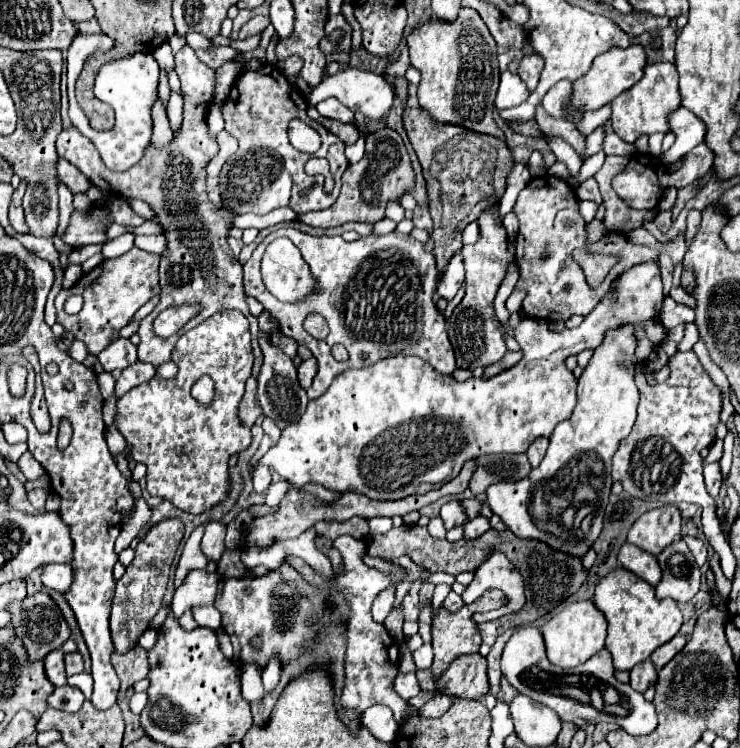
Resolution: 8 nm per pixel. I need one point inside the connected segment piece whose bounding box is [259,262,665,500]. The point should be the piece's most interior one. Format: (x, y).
(397, 428)

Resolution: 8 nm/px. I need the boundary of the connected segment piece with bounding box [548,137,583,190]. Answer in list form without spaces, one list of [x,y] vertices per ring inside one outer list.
[[[555,137],[549,142],[549,148],[555,154],[558,161],[565,163],[570,171],[570,177],[567,182],[576,190],[579,185],[574,178],[578,174],[583,162],[575,150],[561,137]]]

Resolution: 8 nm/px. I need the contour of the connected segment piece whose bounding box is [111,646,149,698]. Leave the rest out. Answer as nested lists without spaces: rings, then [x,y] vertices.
[[[133,646],[127,654],[119,654],[113,652],[111,654],[111,664],[121,680],[121,690],[119,690],[119,698],[123,698],[125,690],[129,686],[133,686],[137,680],[145,678],[149,672],[149,664],[147,664],[147,652],[141,646]]]

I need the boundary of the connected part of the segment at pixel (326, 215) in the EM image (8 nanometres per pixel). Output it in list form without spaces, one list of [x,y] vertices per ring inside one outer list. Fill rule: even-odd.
[[[383,128],[373,132],[367,138],[367,150],[361,162],[349,164],[343,174],[343,188],[337,202],[321,212],[305,212],[297,214],[297,220],[315,228],[335,228],[345,222],[379,222],[385,216],[385,206],[389,200],[397,200],[403,192],[409,192],[415,184],[415,174],[411,168],[409,154],[403,146],[401,136],[391,130]]]

